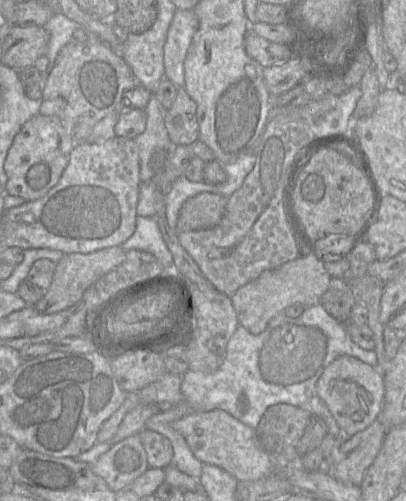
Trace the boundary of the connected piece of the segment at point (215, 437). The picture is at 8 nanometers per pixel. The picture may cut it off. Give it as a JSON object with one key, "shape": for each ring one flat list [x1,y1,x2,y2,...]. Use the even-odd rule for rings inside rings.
{"shape":[[224,410,185,415,173,423,173,428,185,438,198,460,220,467,238,481,259,480,274,472,272,456,259,444,255,430]]}

